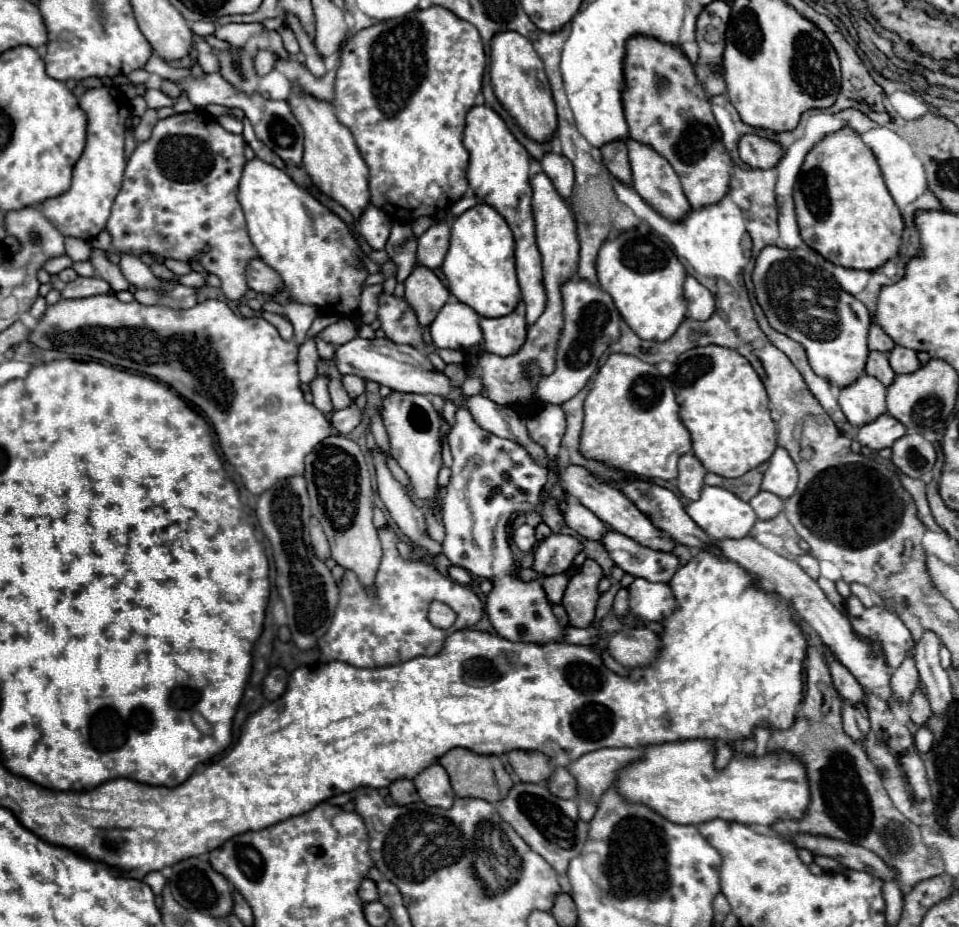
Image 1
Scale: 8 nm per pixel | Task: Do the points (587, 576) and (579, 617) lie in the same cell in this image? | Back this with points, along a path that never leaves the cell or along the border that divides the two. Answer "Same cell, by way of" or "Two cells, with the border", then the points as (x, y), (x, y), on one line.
Same cell, by way of (586, 598)

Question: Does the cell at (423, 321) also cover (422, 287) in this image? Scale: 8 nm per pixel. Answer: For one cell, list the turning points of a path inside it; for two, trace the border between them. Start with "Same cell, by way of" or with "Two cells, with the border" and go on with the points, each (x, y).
Same cell, by way of (423, 304)

